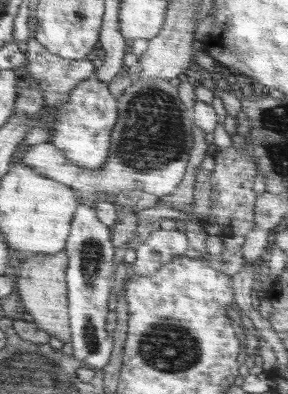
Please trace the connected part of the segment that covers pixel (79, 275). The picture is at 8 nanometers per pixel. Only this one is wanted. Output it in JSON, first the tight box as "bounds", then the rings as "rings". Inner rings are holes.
{"bounds":[65,204,118,371],"rings":[[[79,204],[69,231],[68,244],[65,246],[66,254],[69,255],[66,280],[69,282],[72,355],[78,362],[96,371],[102,370],[112,357],[110,353],[114,351],[113,338],[104,331],[104,323],[108,315],[108,299],[118,273],[112,263],[114,249],[110,243],[108,227],[98,220],[94,210]],[[86,243],[100,243],[100,245],[86,245]]]}

